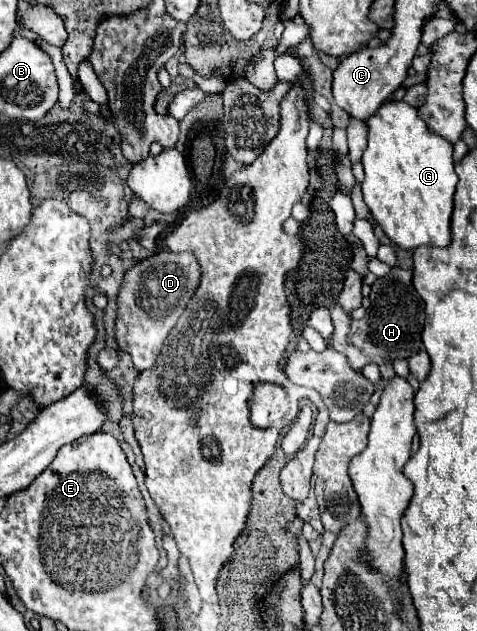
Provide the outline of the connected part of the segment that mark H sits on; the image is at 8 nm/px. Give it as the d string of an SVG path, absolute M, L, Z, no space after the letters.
M394 267L384 278L378 278L372 284L372 306L366 312L368 318L352 320L348 328L342 328L342 308L338 304L332 308L334 336L328 346L342 352L354 370L362 370L370 362L384 364L398 358L408 360L424 348L420 338L424 326L424 302L418 292L414 292L412 270Z

